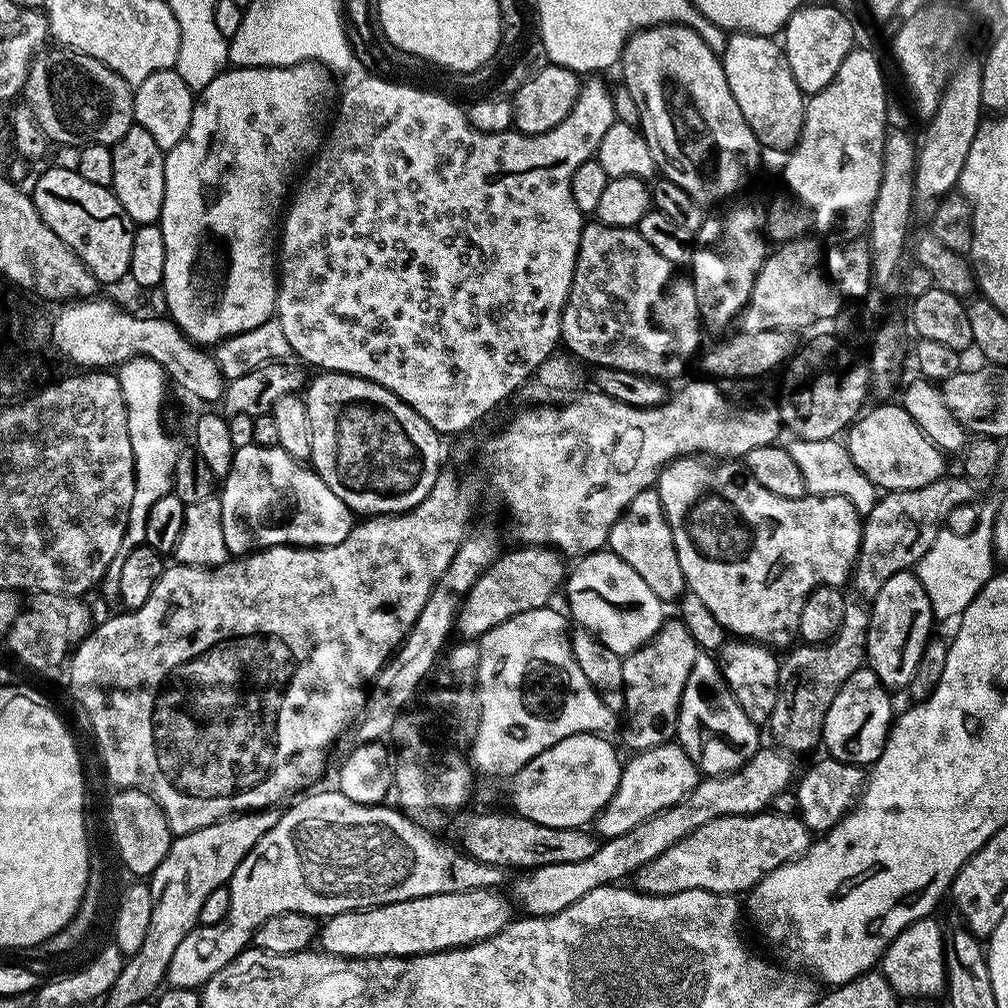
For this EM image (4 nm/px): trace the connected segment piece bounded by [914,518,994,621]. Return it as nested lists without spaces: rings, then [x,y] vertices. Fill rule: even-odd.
[[[982,518],[978,526],[965,536],[951,537],[952,572],[944,572],[942,565],[936,561],[937,553],[931,551],[925,554],[915,566],[915,573],[920,577],[922,590],[926,590],[926,598],[930,598],[932,615],[937,621],[955,621],[974,602],[974,598],[986,586],[986,582],[994,575],[994,549],[992,546],[992,520]]]

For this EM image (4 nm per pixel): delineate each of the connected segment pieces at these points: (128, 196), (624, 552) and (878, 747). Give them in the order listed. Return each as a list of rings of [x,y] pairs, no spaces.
[[[138,126],[126,130],[117,144],[111,145],[114,158],[114,182],[112,193],[122,202],[122,210],[130,214],[133,225],[155,224],[162,214],[162,202],[166,190],[166,178],[164,177],[165,149],[154,142],[154,138],[148,131]]]
[[[655,487],[642,490],[642,494],[636,495],[634,502],[626,506],[610,530],[607,547],[622,558],[622,562],[626,562],[634,574],[639,574],[642,582],[646,582],[646,586],[650,586],[660,600],[676,602],[684,595],[688,583],[674,550],[674,534],[670,534],[670,522],[666,522],[666,514],[662,510],[662,498]]]
[[[865,666],[854,670],[850,678],[834,694],[834,702],[830,702],[830,710],[826,710],[824,738],[822,748],[831,759],[847,764],[871,766],[882,754],[888,741],[888,732],[894,723],[892,700],[889,689],[881,684],[880,679]]]

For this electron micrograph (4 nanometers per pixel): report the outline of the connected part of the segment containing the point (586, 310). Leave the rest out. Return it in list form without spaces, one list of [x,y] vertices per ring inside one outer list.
[[[599,222],[585,223],[578,242],[574,278],[560,323],[563,347],[568,347],[567,351],[577,361],[585,360],[589,366],[612,367],[671,382],[687,370],[692,359],[692,363],[697,359],[701,351],[700,328],[698,298],[691,279],[681,274],[675,264],[666,262],[640,232],[635,228],[611,228]]]

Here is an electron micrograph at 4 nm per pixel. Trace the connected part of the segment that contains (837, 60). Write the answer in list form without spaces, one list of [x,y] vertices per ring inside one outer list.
[[[812,2],[805,3],[785,22],[783,36],[782,47],[786,62],[790,62],[790,74],[794,74],[794,82],[798,82],[800,91],[805,94],[820,92],[830,86],[834,74],[838,74],[838,66],[842,66],[842,58],[846,58],[857,43],[856,28],[842,9]]]

